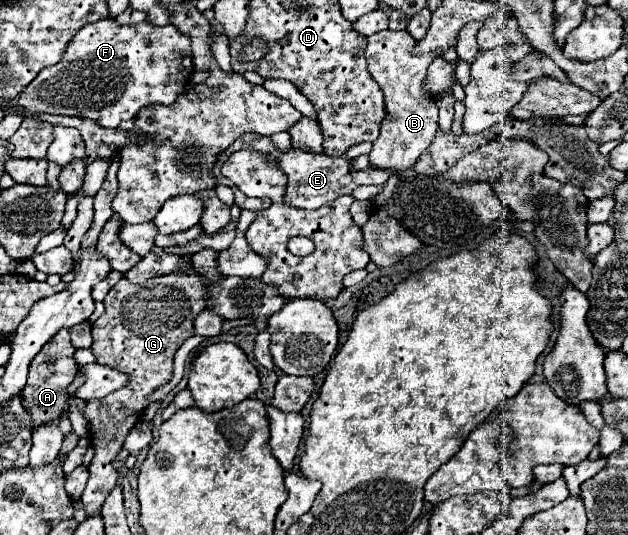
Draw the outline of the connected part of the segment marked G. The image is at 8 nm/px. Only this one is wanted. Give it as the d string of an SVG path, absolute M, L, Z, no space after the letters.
M194 268L188 272L172 272L160 278L152 278L144 284L132 284L126 276L122 276L120 282L106 294L106 312L92 324L94 342L90 350L100 364L130 372L130 382L128 386L108 394L104 400L86 402L84 408L84 416L90 424L90 440L96 448L96 456L88 464L90 478L80 496L88 516L100 514L106 496L116 486L118 472L112 460L122 450L124 438L148 406L148 394L172 378L174 354L182 342L192 336L192 322L206 308L204 296L204 280Z

